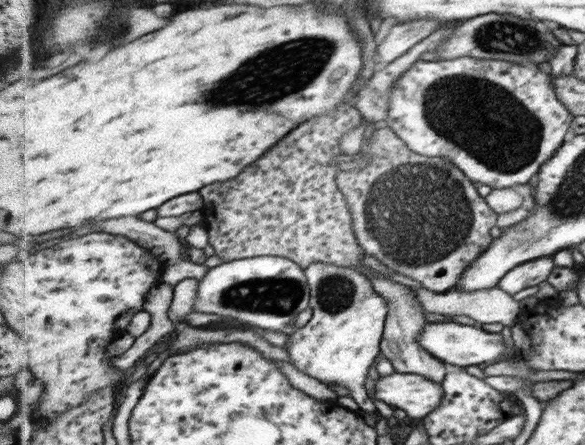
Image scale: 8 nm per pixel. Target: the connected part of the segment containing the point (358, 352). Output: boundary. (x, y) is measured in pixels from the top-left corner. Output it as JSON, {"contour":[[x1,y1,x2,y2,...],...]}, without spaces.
{"contour":[[317,261,307,267,307,275,311,287,312,309,311,319,290,335,286,351,295,367,303,373,316,378,325,385,340,385,350,389,349,395,358,403,358,407,373,417,377,417,376,405,368,397,366,379,374,359,381,353,381,342,384,337,385,302,373,287,371,279,351,267,340,267,331,263]]}

